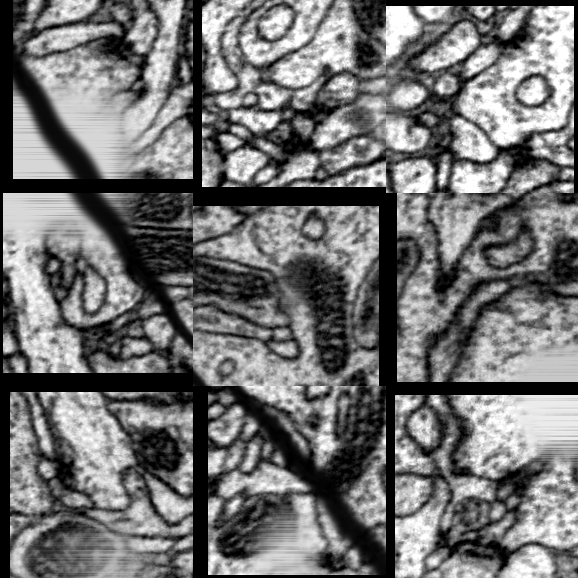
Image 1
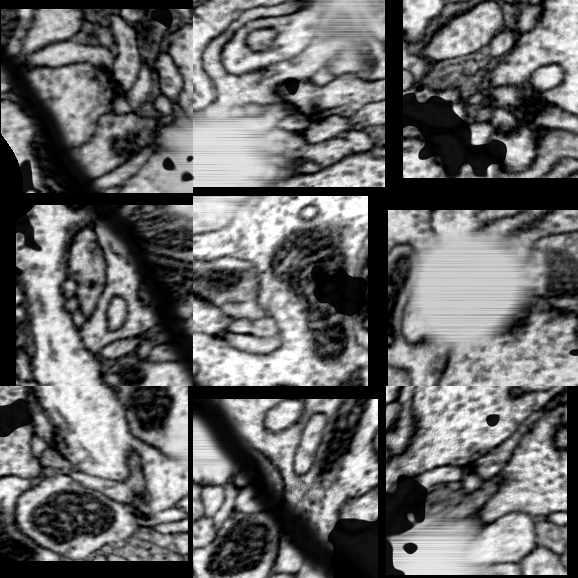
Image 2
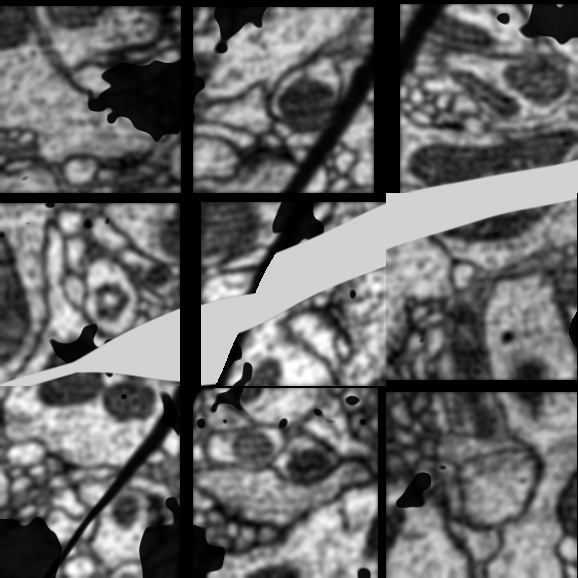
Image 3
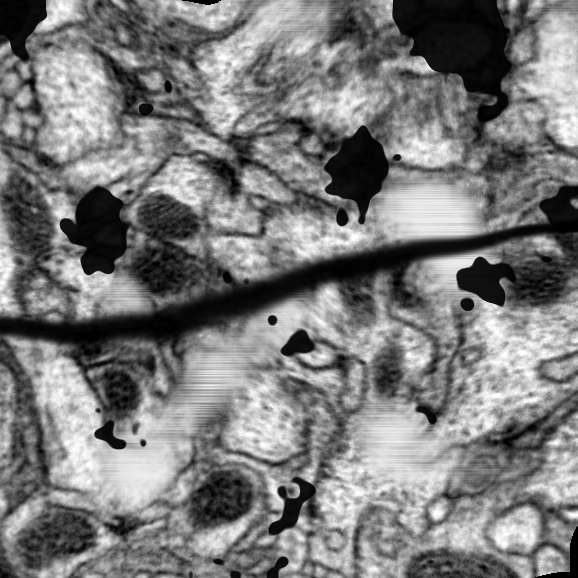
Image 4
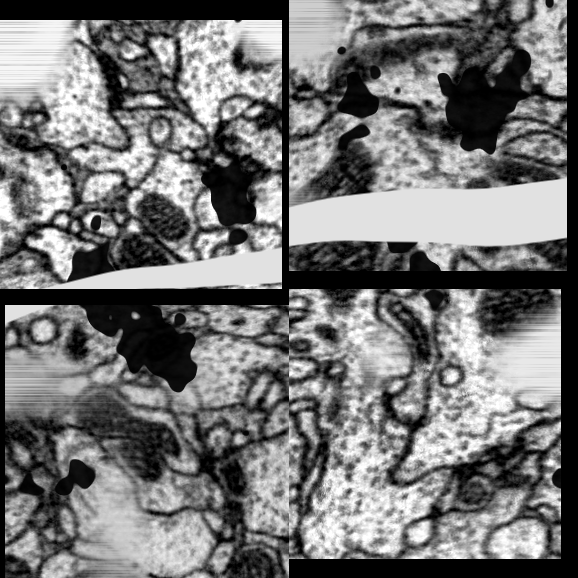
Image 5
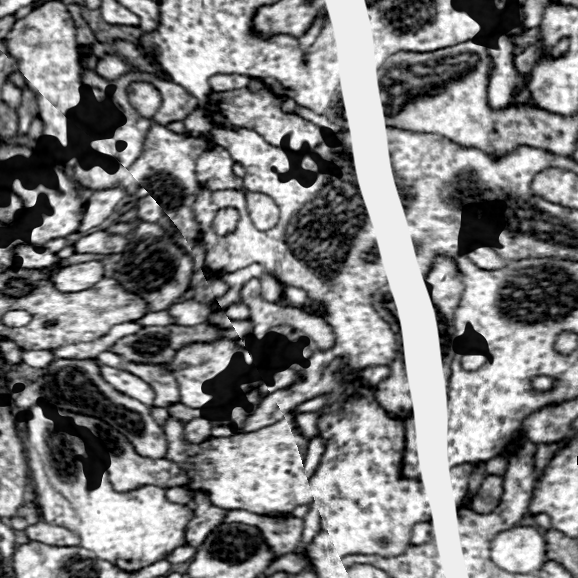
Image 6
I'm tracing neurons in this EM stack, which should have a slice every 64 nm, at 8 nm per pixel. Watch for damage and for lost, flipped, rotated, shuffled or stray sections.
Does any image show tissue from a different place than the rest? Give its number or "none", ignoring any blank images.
3

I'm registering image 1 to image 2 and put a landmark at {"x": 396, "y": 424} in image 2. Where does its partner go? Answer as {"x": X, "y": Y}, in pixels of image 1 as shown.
{"x": 423, "y": 428}

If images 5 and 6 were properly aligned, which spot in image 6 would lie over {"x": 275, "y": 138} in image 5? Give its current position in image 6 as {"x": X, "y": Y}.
{"x": 272, "y": 117}

